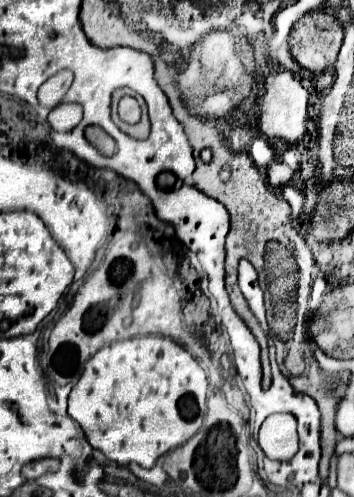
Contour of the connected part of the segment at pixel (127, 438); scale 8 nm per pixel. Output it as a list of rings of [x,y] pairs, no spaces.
[[[160,336],[130,338],[104,346],[86,362],[80,380],[72,388],[68,400],[68,414],[80,424],[90,446],[94,450],[100,450],[108,460],[116,464],[134,462],[142,468],[152,468],[160,456],[178,448],[180,444],[184,444],[182,440],[192,438],[200,430],[208,410],[206,394],[208,394],[206,374],[200,368],[200,364],[188,354],[186,348],[178,346],[170,338]]]

